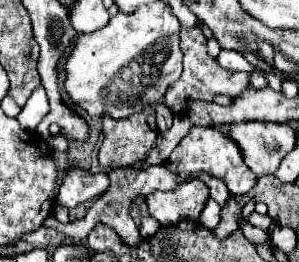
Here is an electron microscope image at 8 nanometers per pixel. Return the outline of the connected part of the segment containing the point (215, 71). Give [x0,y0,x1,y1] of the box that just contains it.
[165,27,249,111]

